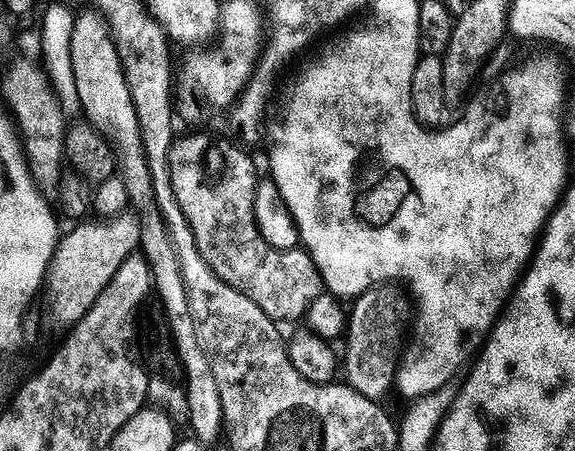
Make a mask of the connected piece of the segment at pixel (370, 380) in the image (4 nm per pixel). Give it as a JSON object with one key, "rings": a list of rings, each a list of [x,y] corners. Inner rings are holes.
{"rings":[[[377,290],[369,291],[366,294],[359,296],[353,304],[353,307],[355,307],[351,317],[349,314],[346,325],[346,363],[344,359],[342,367],[343,372],[346,371],[346,379],[344,379],[345,384],[350,386],[358,395],[375,401],[383,400],[383,396],[389,389],[392,389],[395,384],[397,366],[400,359],[400,341],[404,331],[403,322],[406,319],[406,303],[402,298],[378,294],[379,292]]]}

